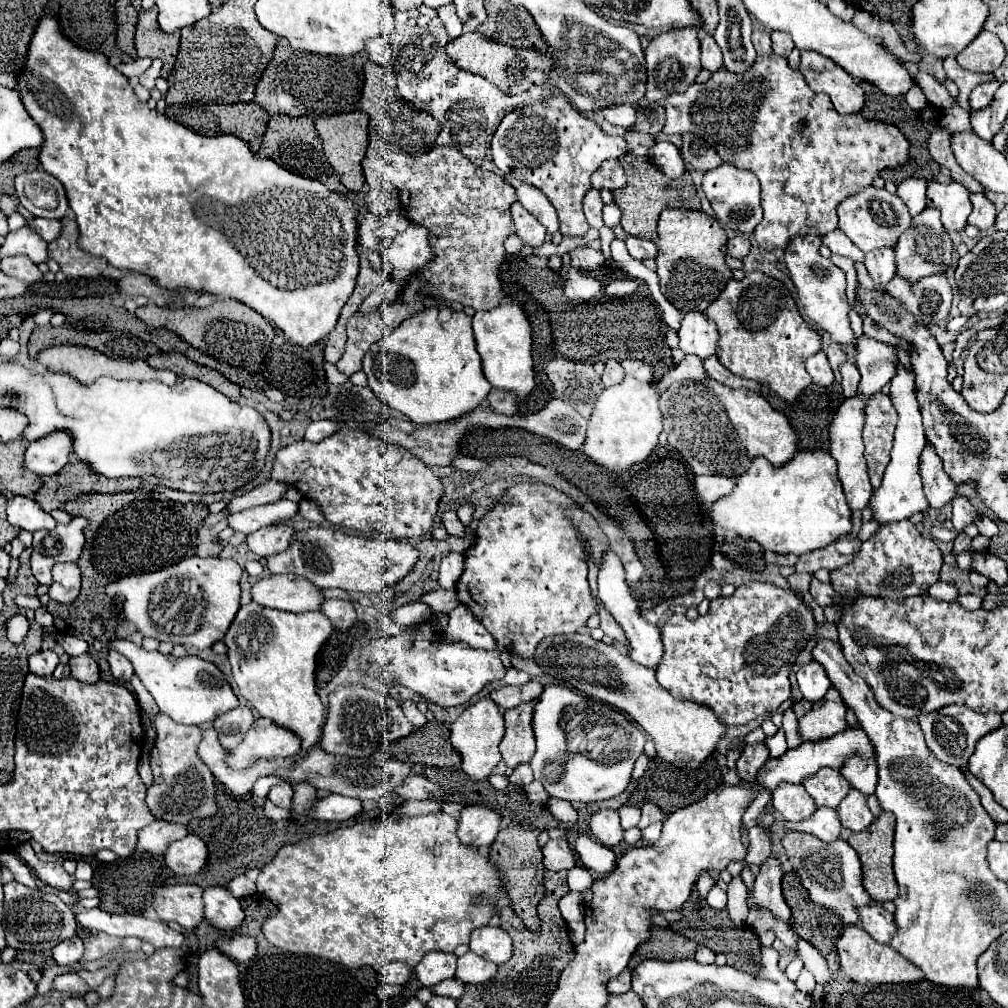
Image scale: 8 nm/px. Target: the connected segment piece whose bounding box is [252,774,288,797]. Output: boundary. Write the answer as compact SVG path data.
M268 774L268 776L260 776L254 784L254 794L259 797L266 797L270 788L278 784L286 784L288 780L282 778L282 776L274 776L274 774Z

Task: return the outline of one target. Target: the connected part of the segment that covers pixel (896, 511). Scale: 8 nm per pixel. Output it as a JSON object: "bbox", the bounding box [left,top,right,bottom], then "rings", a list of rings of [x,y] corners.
{"bbox":[868,362,930,526],"rings":[[[896,362],[896,374],[890,380],[890,400],[898,412],[894,446],[890,452],[890,462],[886,466],[882,484],[878,490],[874,490],[870,504],[868,504],[872,510],[872,520],[878,526],[886,526],[890,522],[910,518],[912,514],[924,512],[930,508],[930,504],[926,502],[924,490],[922,490],[920,474],[918,474],[918,458],[920,458],[922,446],[926,444],[926,436],[924,436],[924,428],[922,428],[922,416],[918,410],[918,400],[914,396],[914,374],[902,362]]]}

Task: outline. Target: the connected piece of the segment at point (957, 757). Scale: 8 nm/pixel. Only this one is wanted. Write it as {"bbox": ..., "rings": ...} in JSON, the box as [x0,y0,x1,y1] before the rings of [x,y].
{"bbox":[918,706,1002,766],"rings":[[[944,706],[942,710],[934,710],[930,714],[920,714],[918,724],[924,732],[928,748],[934,752],[934,756],[946,764],[962,766],[968,762],[968,758],[974,754],[974,746],[980,738],[994,732],[998,726],[1002,726],[1002,716],[998,712],[980,714],[970,710],[968,706]]]}

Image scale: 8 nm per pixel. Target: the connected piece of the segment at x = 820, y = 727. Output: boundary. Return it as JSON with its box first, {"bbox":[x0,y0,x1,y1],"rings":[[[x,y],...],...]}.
{"bbox":[800,688,846,740],"rings":[[[830,688],[828,694],[814,702],[812,710],[800,718],[800,734],[804,740],[822,740],[846,728],[846,706],[838,690]]]}

